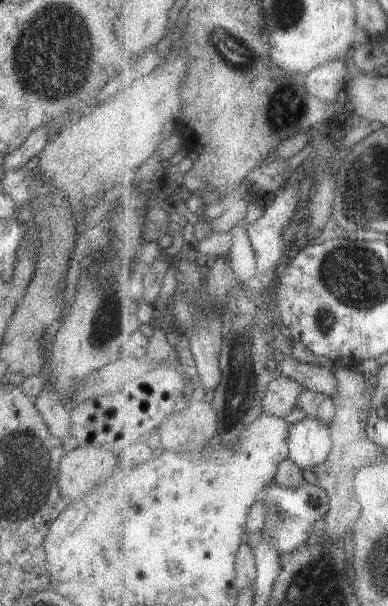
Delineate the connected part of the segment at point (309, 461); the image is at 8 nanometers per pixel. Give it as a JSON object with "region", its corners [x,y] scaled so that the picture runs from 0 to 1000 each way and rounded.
{"region":[[[794,686],[747,705],[747,751],[778,776],[809,777],[848,759],[861,729],[853,701]]]}

